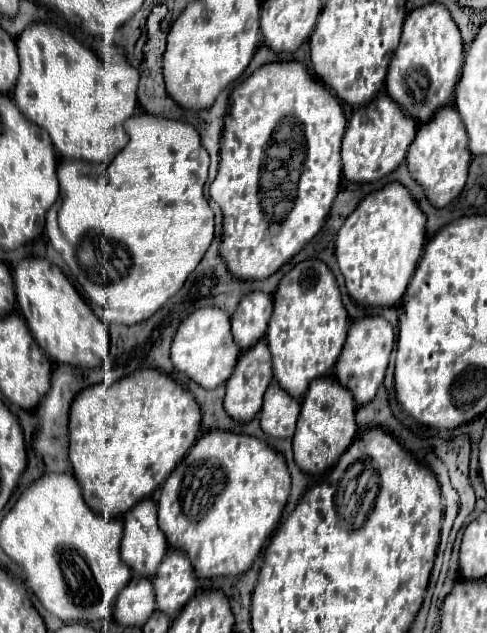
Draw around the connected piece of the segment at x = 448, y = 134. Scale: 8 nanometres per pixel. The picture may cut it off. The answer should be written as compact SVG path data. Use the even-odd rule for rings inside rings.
M443 105L433 113L433 117L419 125L413 143L409 145L407 165L417 183L423 185L425 195L433 205L445 207L457 193L461 193L467 177L467 169L471 163L471 151L467 147L467 131L465 125L453 105Z

